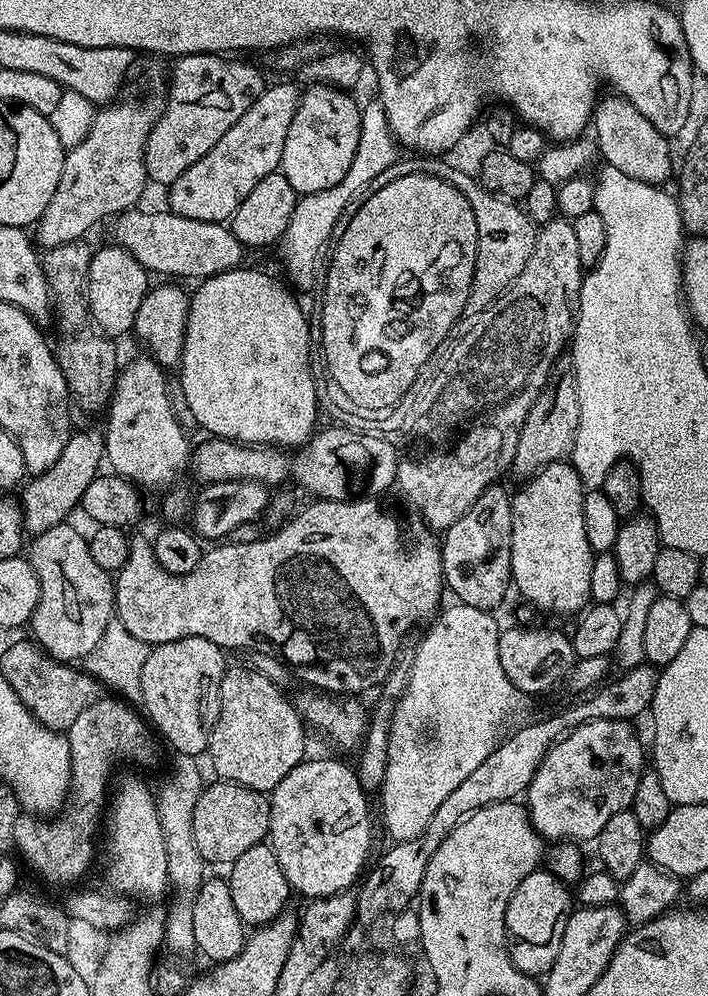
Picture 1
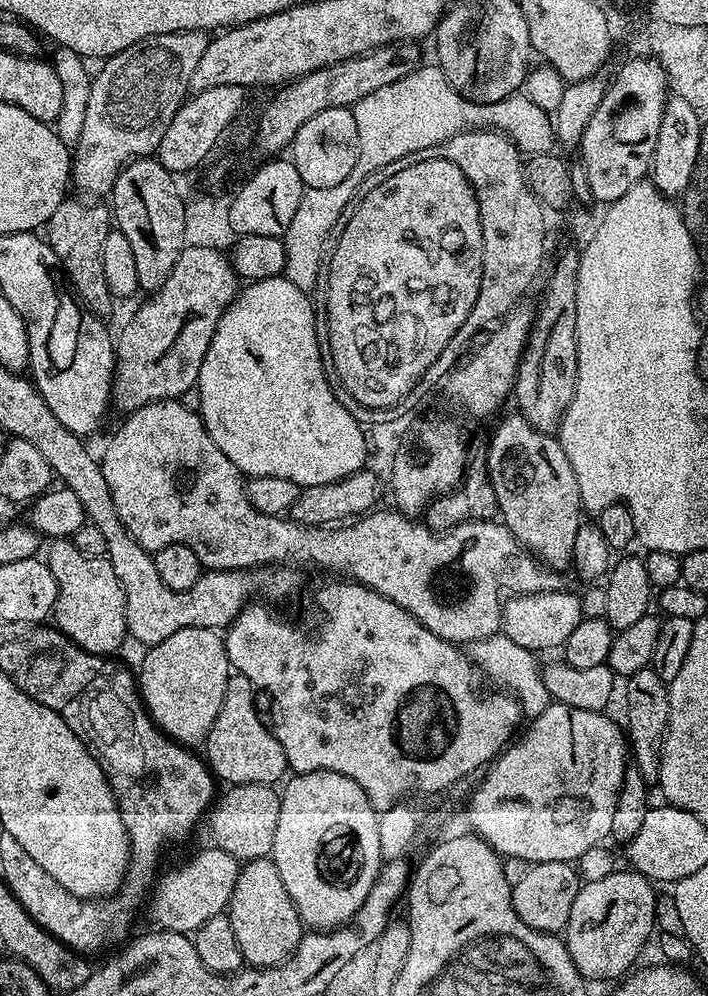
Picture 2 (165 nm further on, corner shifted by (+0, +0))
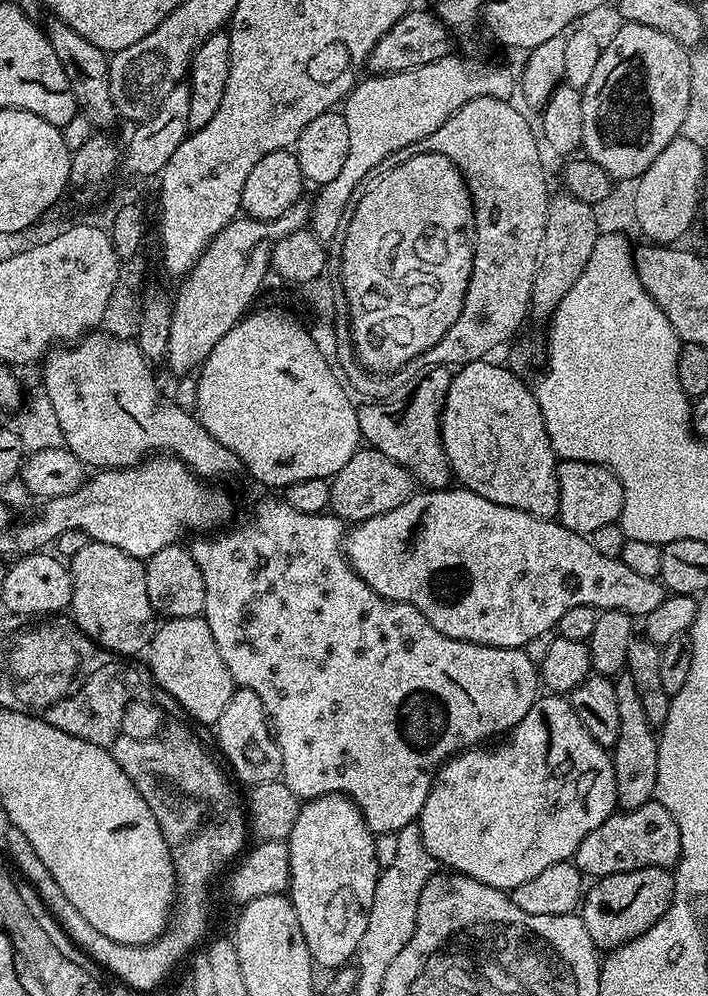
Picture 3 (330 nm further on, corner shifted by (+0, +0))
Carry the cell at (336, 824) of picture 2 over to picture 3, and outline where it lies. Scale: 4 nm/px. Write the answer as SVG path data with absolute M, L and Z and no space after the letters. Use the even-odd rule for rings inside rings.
M320 796L317 800L301 803L298 822L294 822L294 830L290 830L286 841L290 850L288 886L294 914L298 914L298 926L302 926L302 938L306 938L313 965L337 970L355 957L362 934L366 934L374 890L382 871L375 854L376 839L358 805L347 796Z

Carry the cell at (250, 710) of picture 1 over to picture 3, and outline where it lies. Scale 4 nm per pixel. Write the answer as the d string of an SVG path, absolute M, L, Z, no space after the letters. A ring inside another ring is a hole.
M237 687L232 693L222 718L214 725L216 740L220 743L220 752L228 759L230 767L245 786L265 784L271 780L281 779L282 754L276 744L276 737L270 727L270 721L264 714L262 698L254 690Z

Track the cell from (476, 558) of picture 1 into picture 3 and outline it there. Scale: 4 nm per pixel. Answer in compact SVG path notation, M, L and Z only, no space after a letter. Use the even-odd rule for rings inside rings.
M451 367L429 368L421 375L412 393L399 402L364 402L357 407L356 417L361 437L386 458L394 458L412 475L421 489L446 488L453 483L452 467L446 458L444 439L440 437L440 413L454 372Z

